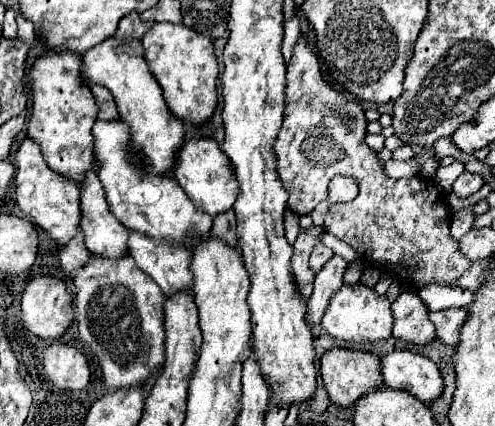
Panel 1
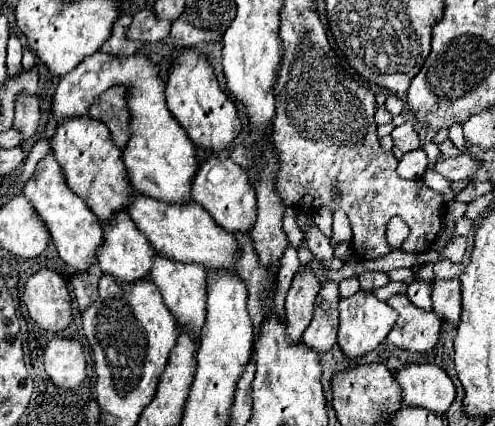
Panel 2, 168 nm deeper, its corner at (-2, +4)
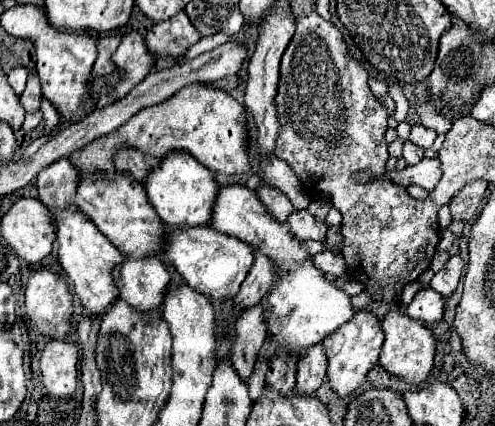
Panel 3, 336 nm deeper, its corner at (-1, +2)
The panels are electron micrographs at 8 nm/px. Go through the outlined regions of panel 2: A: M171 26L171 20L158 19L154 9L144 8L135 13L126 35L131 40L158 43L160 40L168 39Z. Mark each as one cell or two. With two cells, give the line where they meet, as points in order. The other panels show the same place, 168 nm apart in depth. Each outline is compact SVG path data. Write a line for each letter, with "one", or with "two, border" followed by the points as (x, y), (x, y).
A: one

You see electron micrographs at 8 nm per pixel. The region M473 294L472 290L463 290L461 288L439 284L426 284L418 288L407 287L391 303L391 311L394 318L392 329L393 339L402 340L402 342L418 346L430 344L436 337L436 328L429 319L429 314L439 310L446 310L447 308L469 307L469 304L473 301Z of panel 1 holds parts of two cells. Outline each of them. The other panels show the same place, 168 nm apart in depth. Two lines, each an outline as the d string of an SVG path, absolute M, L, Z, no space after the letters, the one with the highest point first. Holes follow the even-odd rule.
M426 284L415 288L415 291L429 313L447 308L469 307L474 294L472 290L439 284Z
M407 287L391 303L394 318L393 339L418 346L430 344L436 337L436 328L429 319L425 304L421 303L415 288Z

